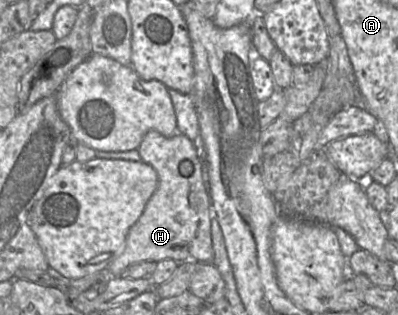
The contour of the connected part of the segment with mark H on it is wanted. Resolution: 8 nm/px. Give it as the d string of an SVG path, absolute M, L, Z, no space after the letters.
M152 130L145 134L137 151L142 161L156 170L158 187L139 219L129 229L118 257L107 267L111 277L119 277L127 267L141 261L159 262L173 259L177 262L192 260L213 264L214 250L211 236L213 212L205 185L203 163L194 140L181 133L168 138Z

